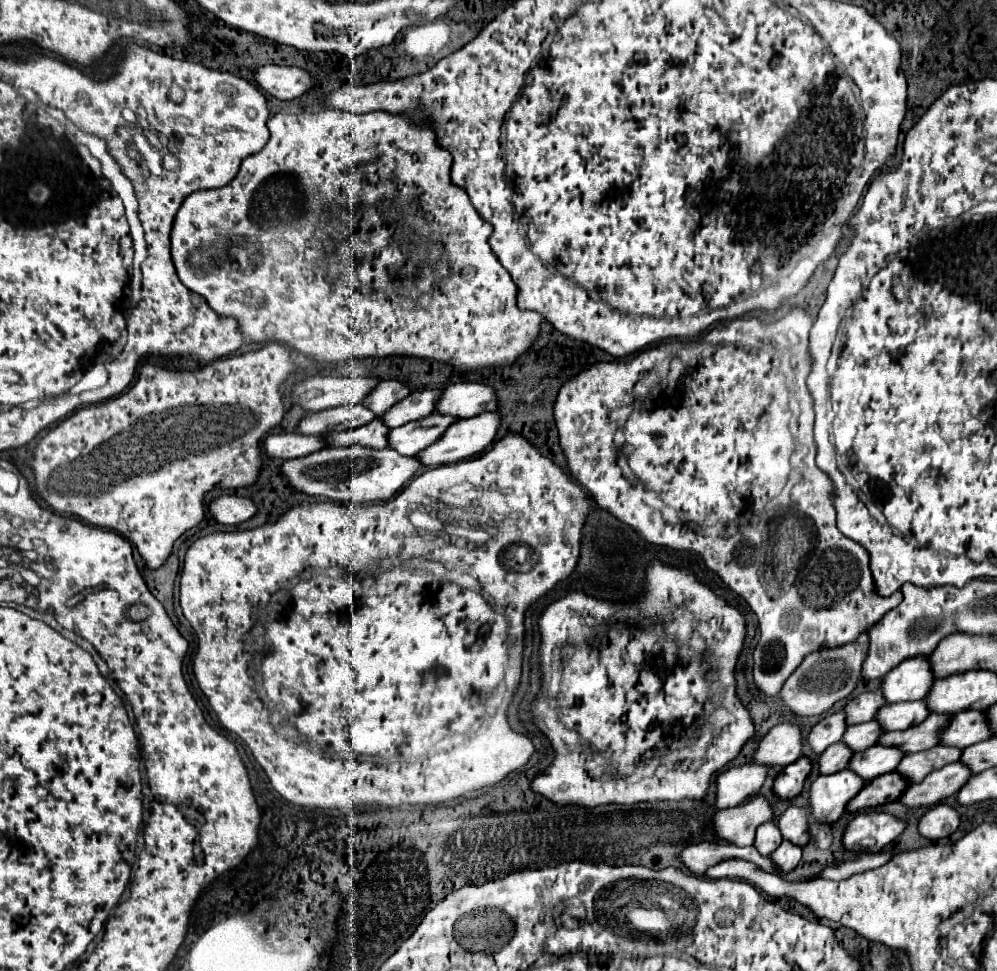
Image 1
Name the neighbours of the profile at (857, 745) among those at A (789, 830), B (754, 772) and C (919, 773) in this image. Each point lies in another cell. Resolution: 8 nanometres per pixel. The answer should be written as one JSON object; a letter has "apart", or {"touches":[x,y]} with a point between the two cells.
{"A":"apart","B":"apart","C":"apart"}

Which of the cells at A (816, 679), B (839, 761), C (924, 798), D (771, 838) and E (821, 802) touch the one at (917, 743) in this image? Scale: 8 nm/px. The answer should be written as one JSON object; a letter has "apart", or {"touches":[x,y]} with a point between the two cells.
{"A":"apart","B":"apart","C":"apart","D":"apart","E":"apart"}

